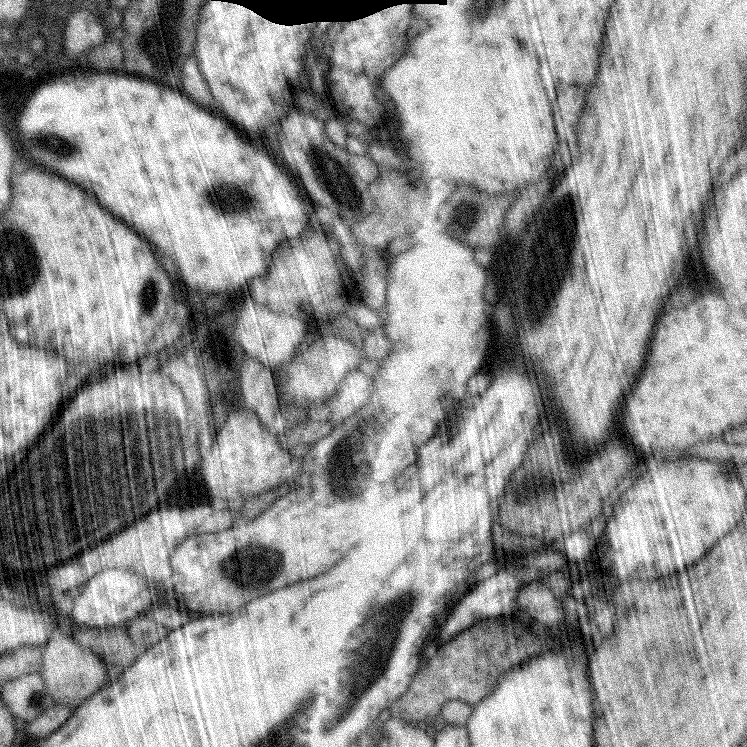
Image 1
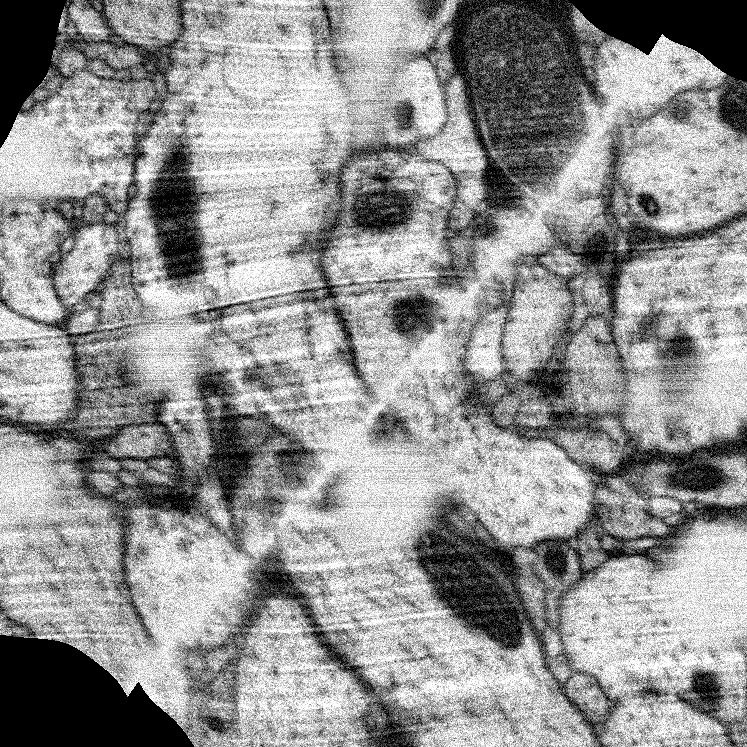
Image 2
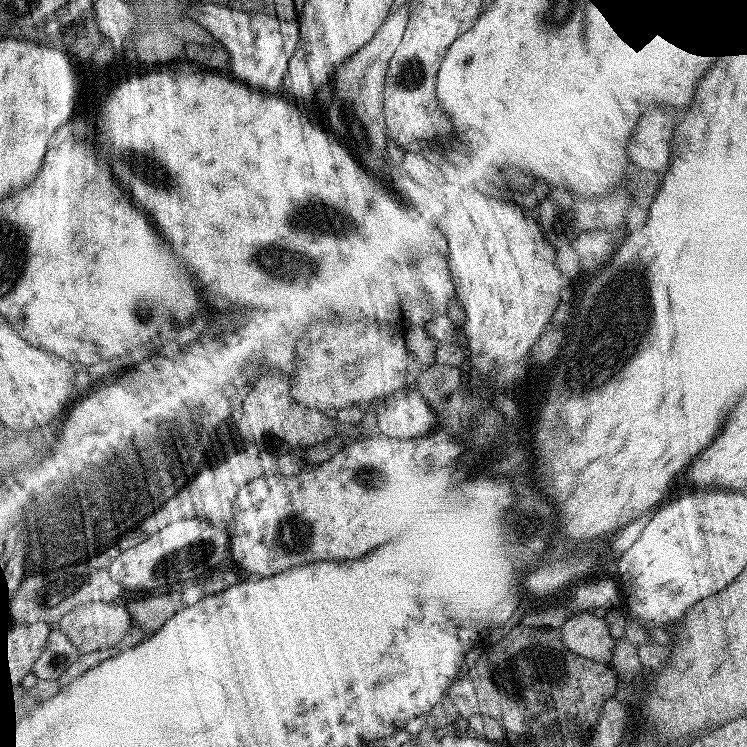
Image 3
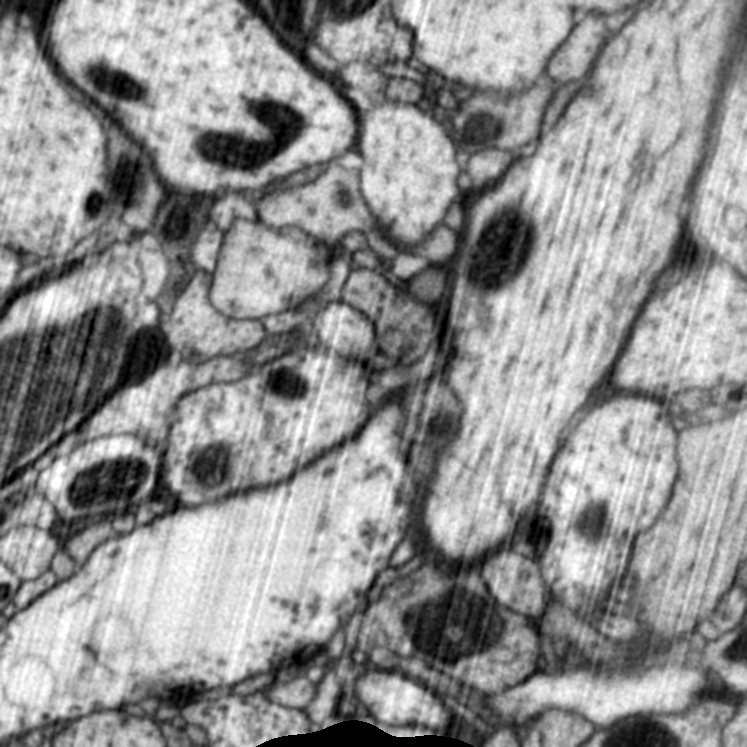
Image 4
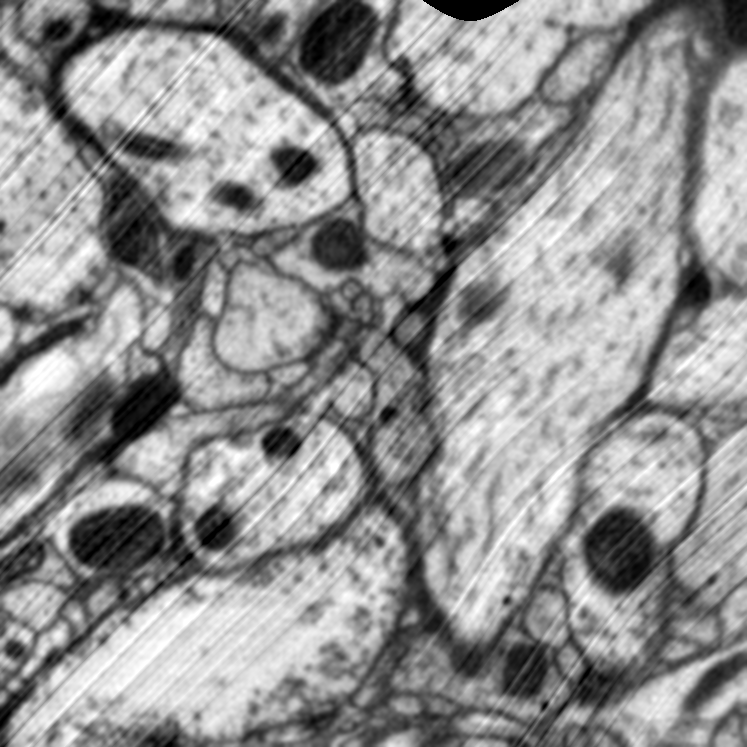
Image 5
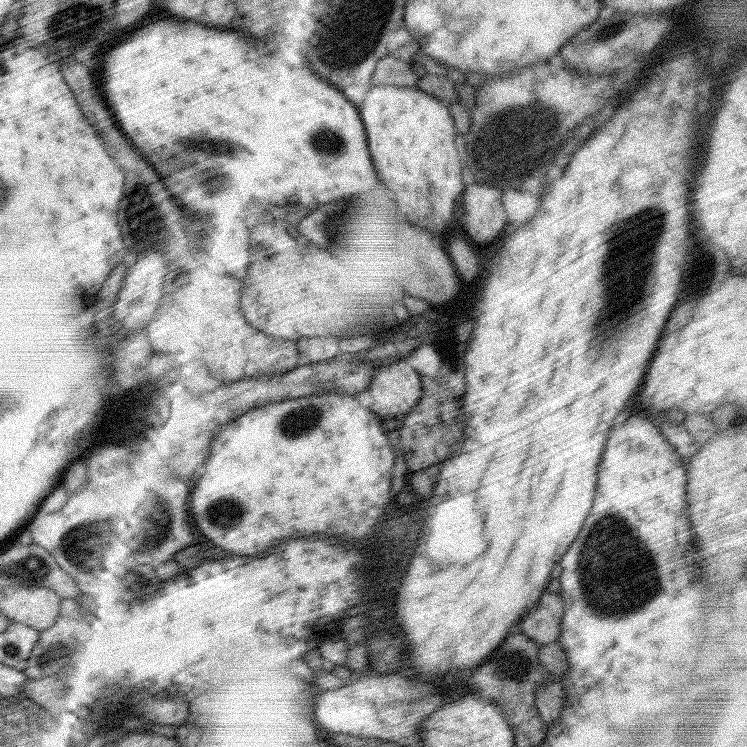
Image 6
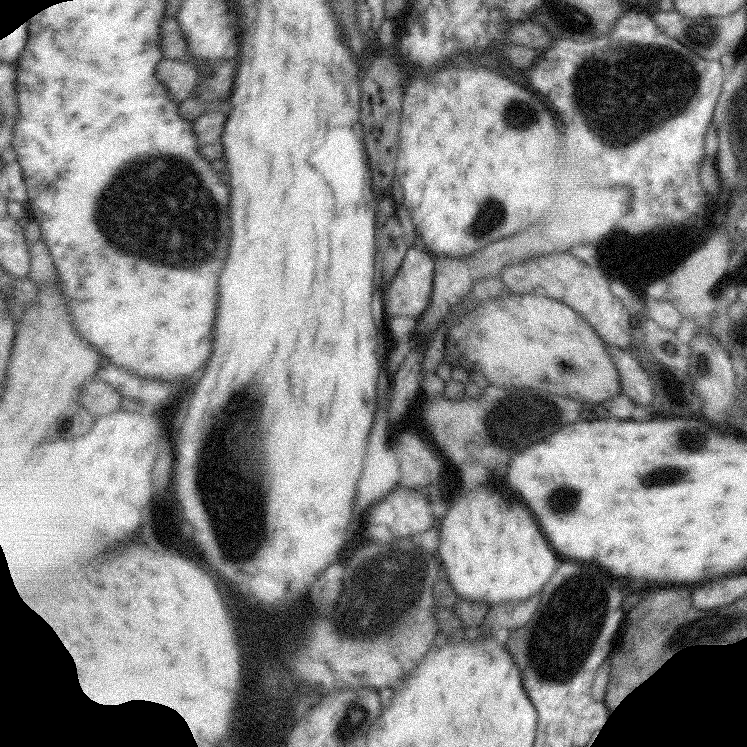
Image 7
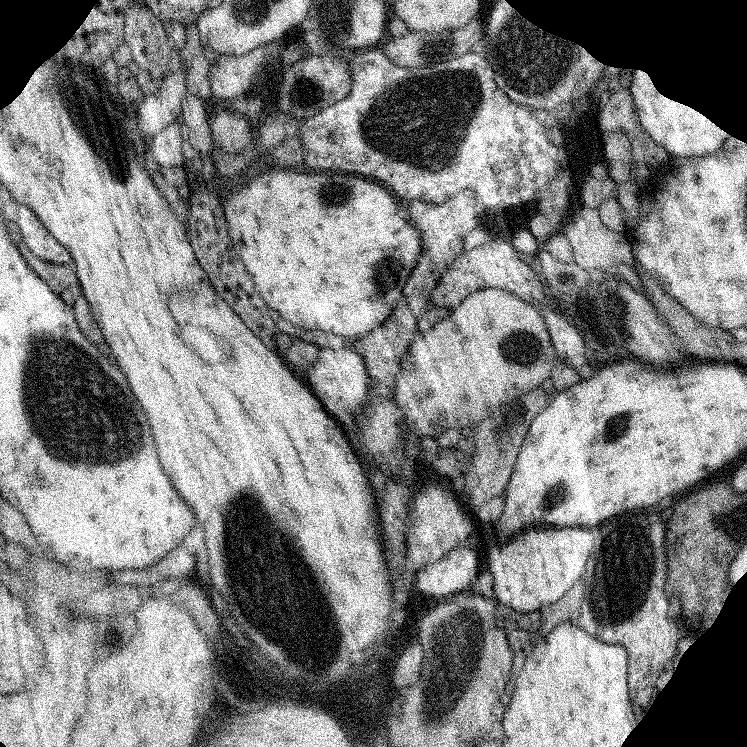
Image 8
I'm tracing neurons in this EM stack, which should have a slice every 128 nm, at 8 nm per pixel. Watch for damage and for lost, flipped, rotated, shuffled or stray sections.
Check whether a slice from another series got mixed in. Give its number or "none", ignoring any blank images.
none

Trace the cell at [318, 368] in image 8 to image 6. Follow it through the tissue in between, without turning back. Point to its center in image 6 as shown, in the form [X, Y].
[395, 389]

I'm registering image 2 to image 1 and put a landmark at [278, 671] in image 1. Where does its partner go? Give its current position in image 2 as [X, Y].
[241, 191]

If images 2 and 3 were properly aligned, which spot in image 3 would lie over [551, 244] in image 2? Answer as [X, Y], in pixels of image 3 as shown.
[275, 377]

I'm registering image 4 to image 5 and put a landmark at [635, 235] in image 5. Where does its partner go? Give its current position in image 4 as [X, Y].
[629, 198]

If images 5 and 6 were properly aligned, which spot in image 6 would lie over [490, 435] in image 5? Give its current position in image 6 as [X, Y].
[524, 443]

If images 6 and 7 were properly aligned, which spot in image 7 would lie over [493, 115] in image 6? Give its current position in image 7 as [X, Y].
[420, 601]

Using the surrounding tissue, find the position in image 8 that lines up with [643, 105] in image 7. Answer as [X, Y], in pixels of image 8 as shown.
[432, 120]

